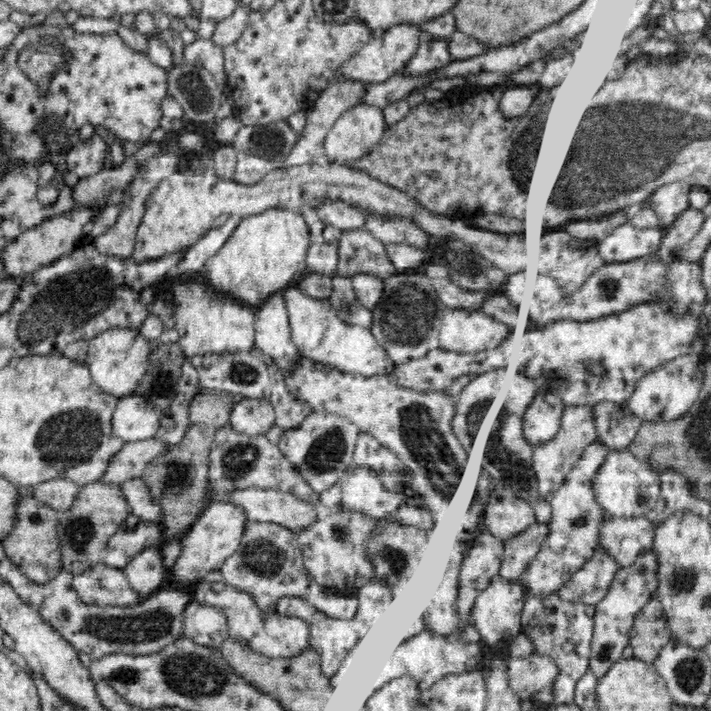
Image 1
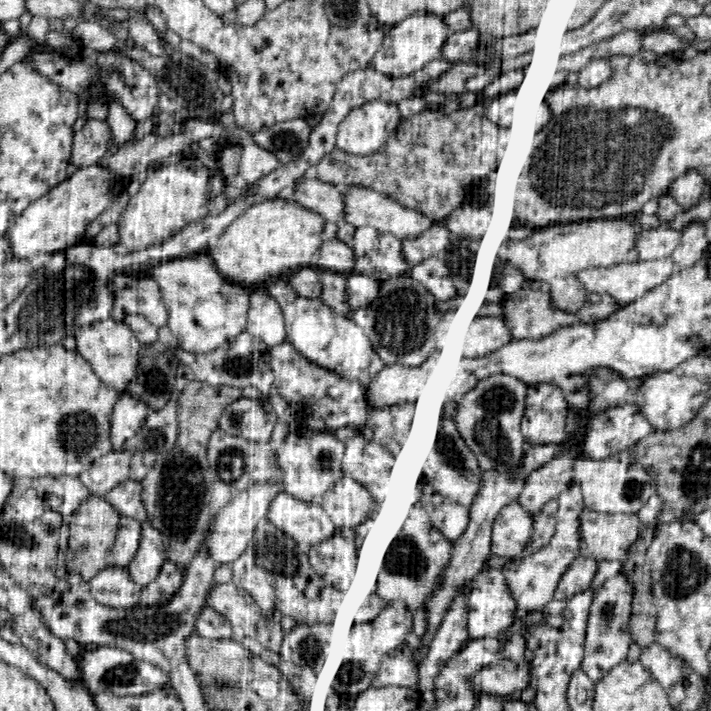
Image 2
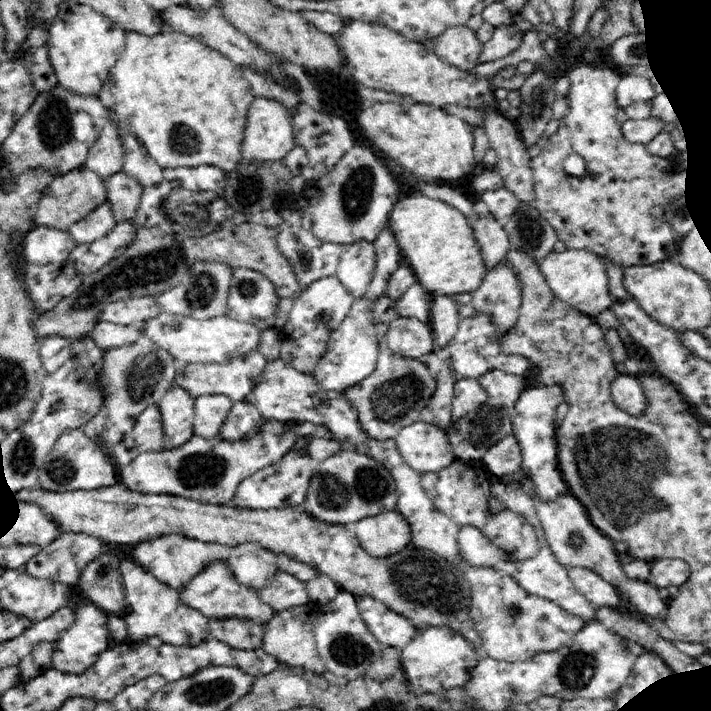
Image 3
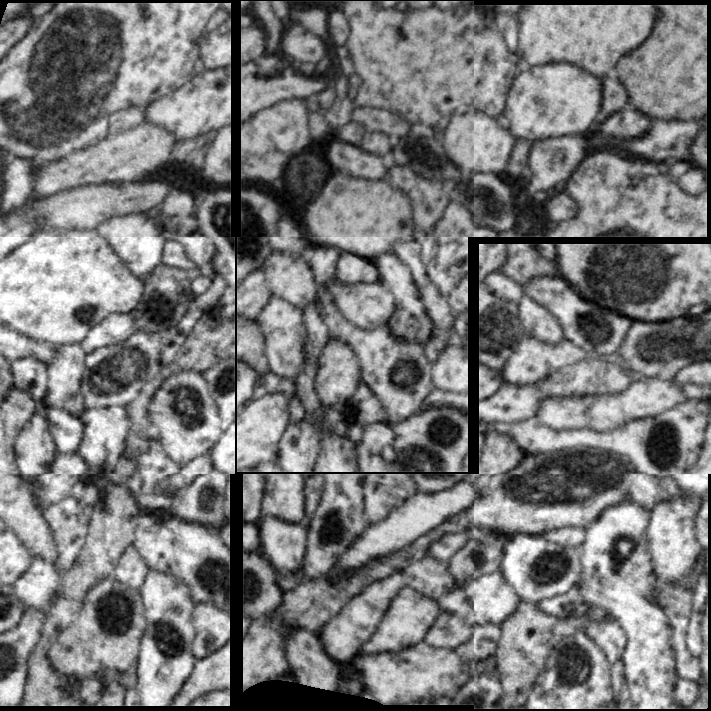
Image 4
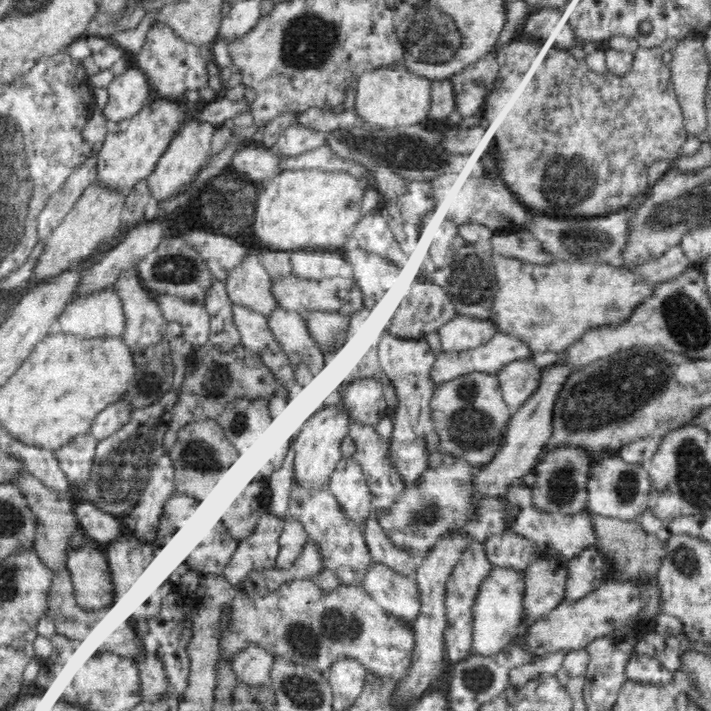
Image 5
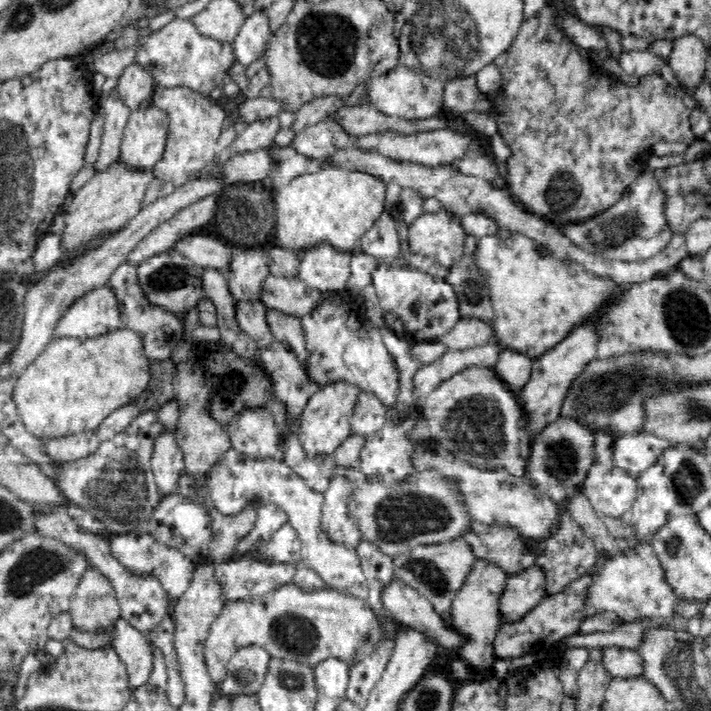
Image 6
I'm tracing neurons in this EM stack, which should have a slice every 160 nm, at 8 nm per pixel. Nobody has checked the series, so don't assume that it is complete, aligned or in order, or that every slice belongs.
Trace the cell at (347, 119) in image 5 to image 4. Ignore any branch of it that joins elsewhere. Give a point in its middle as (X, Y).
(375, 120)

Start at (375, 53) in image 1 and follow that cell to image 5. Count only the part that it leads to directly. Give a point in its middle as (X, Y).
(442, 36)

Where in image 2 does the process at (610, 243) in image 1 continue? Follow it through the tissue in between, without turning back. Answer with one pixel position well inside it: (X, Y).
(655, 244)

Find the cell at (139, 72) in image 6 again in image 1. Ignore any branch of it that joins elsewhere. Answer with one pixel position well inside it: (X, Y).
(87, 157)

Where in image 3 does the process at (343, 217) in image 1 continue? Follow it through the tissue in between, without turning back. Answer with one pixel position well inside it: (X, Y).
(493, 239)

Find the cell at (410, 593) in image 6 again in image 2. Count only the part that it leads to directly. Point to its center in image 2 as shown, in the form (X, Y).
(306, 523)

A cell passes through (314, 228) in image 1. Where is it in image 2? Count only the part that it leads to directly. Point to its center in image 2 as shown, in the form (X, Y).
(336, 257)

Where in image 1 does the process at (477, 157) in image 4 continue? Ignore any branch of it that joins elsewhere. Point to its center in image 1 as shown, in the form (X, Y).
(358, 131)

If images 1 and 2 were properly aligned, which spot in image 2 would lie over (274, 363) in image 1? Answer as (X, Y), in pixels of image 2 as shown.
(271, 363)

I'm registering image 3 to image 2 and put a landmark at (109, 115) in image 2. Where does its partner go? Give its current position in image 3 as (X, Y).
(474, 47)

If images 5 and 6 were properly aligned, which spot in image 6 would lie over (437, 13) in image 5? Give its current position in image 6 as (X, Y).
(440, 15)

